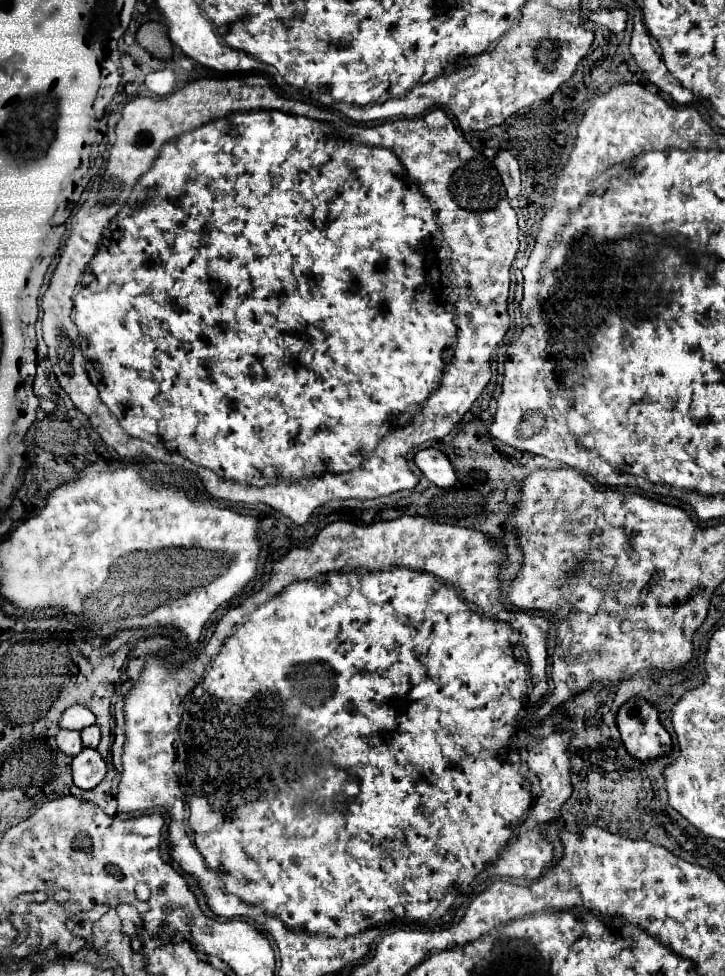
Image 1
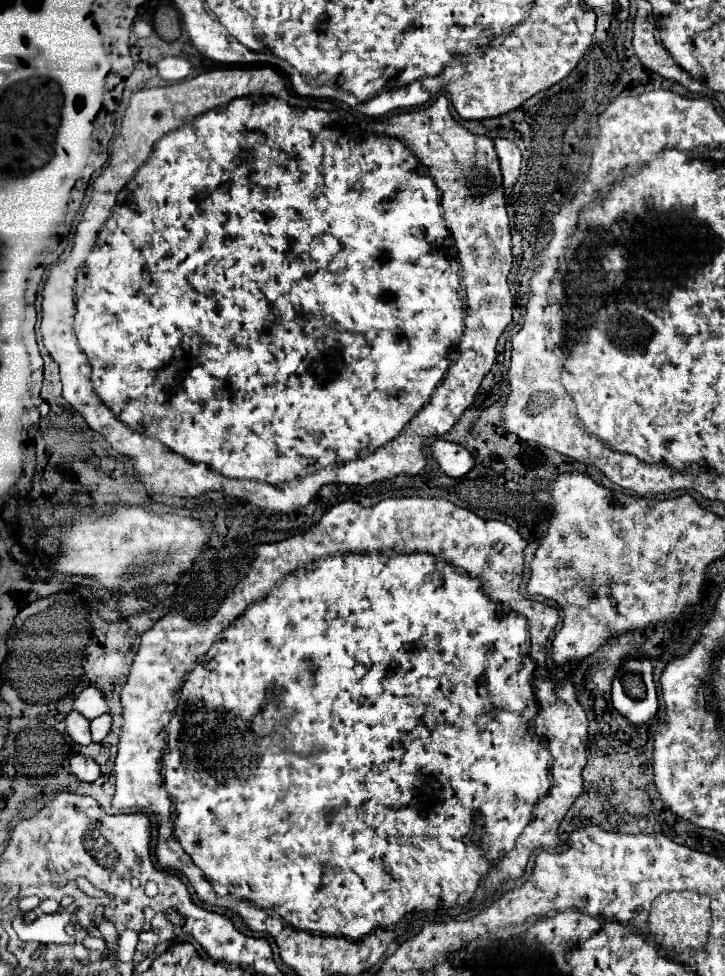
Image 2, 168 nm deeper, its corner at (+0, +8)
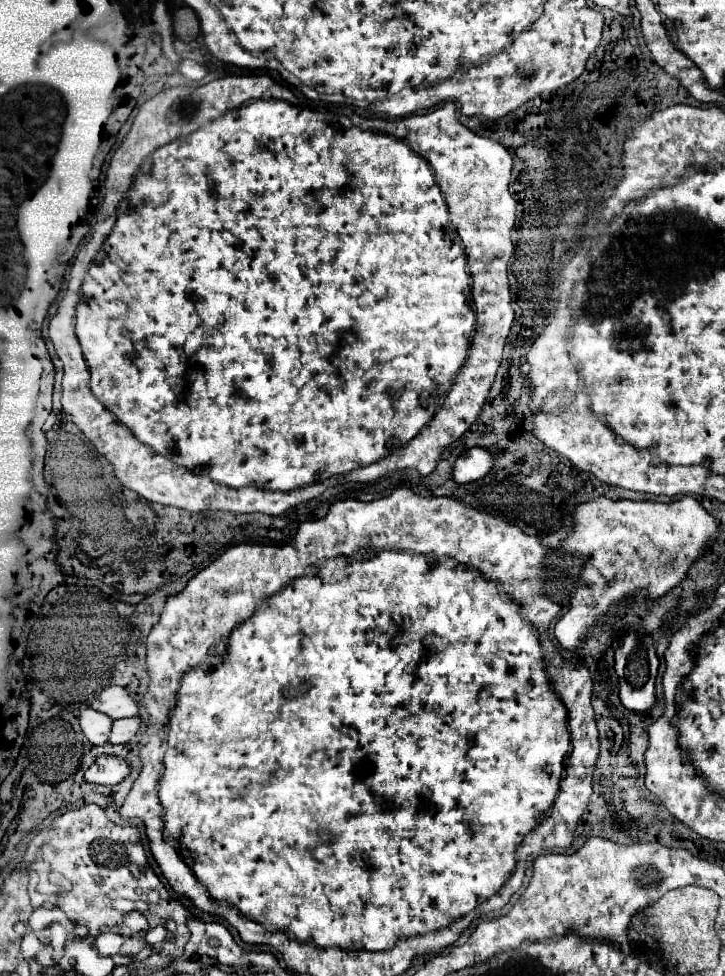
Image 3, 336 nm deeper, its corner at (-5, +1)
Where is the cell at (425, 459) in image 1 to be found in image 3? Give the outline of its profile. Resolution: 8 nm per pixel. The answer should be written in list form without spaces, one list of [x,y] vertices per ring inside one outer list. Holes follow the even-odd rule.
[[[473,447],[473,449],[467,449],[463,455],[459,455],[459,459],[455,461],[453,477],[457,483],[471,483],[485,477],[489,469],[493,469],[493,465],[495,461],[489,449]]]

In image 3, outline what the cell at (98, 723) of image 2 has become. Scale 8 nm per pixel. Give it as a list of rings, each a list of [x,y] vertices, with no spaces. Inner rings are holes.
[[[141,717],[113,721],[109,743],[127,743],[127,741],[131,741],[137,735],[139,727],[141,727]]]

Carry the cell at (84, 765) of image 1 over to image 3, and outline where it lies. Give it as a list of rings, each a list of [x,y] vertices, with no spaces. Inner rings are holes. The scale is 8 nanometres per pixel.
[[[99,755],[85,771],[85,781],[97,785],[117,785],[131,773],[131,765],[117,755]]]

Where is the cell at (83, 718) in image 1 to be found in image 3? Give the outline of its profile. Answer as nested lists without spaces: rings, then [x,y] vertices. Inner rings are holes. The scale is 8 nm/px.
[[[123,687],[103,689],[103,693],[91,703],[91,707],[109,715],[111,719],[123,719],[123,717],[139,715],[139,705],[137,705],[135,697]]]

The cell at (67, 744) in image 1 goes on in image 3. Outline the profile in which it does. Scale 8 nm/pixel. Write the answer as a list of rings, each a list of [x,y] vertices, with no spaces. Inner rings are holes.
[[[91,707],[81,711],[81,729],[93,745],[105,745],[107,743],[109,733],[111,733],[111,725],[113,725],[113,719],[105,713],[99,713]]]

